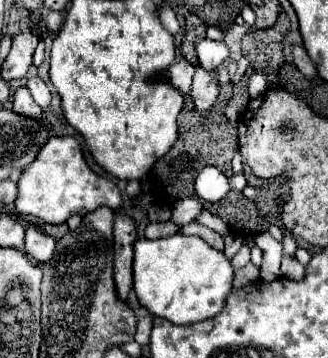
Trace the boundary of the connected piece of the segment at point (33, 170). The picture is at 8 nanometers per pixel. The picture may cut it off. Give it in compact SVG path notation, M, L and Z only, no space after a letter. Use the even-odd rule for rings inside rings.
M49 137L35 161L21 171L17 181L17 213L33 215L51 225L61 225L71 215L87 215L103 205L111 209L121 207L121 193L113 181L89 169L75 137Z

